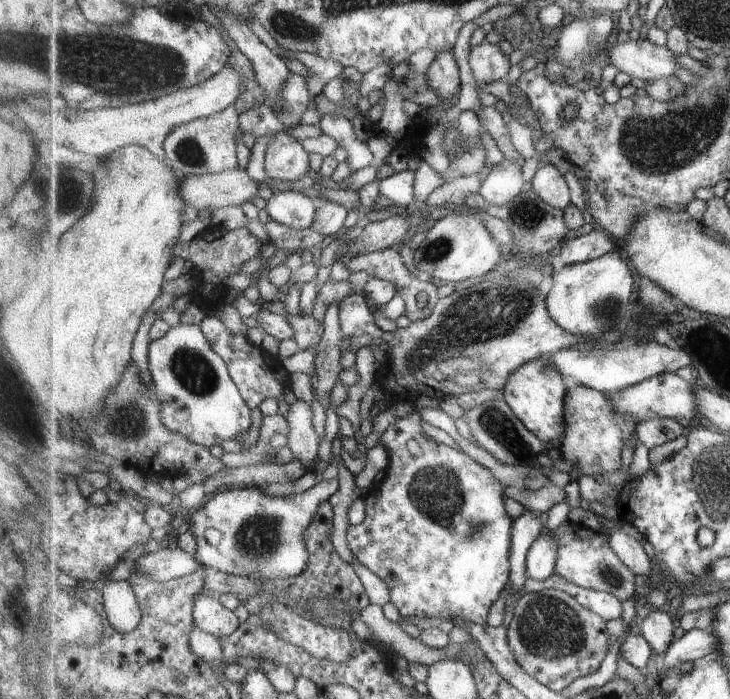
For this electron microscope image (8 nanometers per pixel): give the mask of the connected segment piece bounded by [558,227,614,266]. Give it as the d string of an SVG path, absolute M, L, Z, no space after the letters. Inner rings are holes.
M595 227L590 233L577 238L569 239L560 249L558 256L565 265L581 264L595 260L604 254L610 253L614 238L600 227Z

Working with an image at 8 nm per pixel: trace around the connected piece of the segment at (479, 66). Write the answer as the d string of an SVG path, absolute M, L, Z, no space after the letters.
M482 41L472 48L469 62L477 84L482 86L505 80L511 70L511 60L498 43Z

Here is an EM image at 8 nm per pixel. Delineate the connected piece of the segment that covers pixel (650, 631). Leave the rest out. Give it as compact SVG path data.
M659 610L648 614L640 623L641 634L651 644L653 654L656 654L660 659L669 650L669 644L673 642L673 632L676 628L671 615Z

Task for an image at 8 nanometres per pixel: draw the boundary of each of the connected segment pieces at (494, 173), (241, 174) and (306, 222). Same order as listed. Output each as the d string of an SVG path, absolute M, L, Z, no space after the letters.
M505 160L492 166L489 177L481 184L479 193L489 206L503 206L521 194L523 184L525 180L521 166L513 160Z
M246 169L181 176L179 180L183 200L197 210L243 206L261 196L261 182L253 180Z
M291 190L269 194L266 203L271 220L295 230L311 229L320 209L319 200Z

